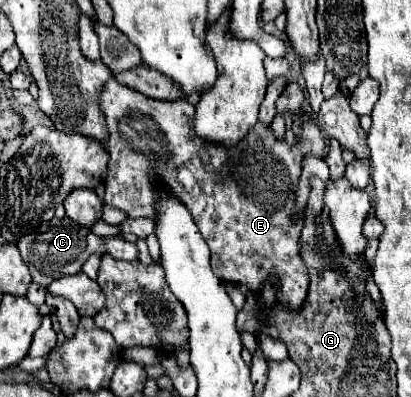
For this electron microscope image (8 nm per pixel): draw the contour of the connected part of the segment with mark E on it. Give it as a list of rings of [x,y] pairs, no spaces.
[[[111,77],[103,91],[99,109],[105,115],[107,131],[109,131],[109,167],[105,177],[105,203],[123,211],[127,217],[153,217],[153,203],[157,199],[155,185],[161,179],[163,185],[171,189],[171,193],[185,203],[191,211],[205,243],[211,249],[211,267],[213,273],[225,281],[235,285],[247,285],[249,291],[259,291],[261,283],[271,275],[279,275],[279,293],[277,301],[287,303],[291,309],[299,309],[305,301],[309,279],[307,267],[299,255],[299,235],[303,217],[295,223],[291,221],[293,213],[293,195],[301,177],[301,159],[305,153],[321,157],[325,153],[327,141],[323,133],[313,125],[309,115],[303,115],[303,141],[295,145],[279,143],[271,131],[257,123],[249,135],[233,149],[223,149],[217,145],[205,145],[201,139],[195,137],[193,131],[193,115],[195,107],[185,99],[179,101],[157,101],[149,99],[127,85],[121,85],[115,77]]]

